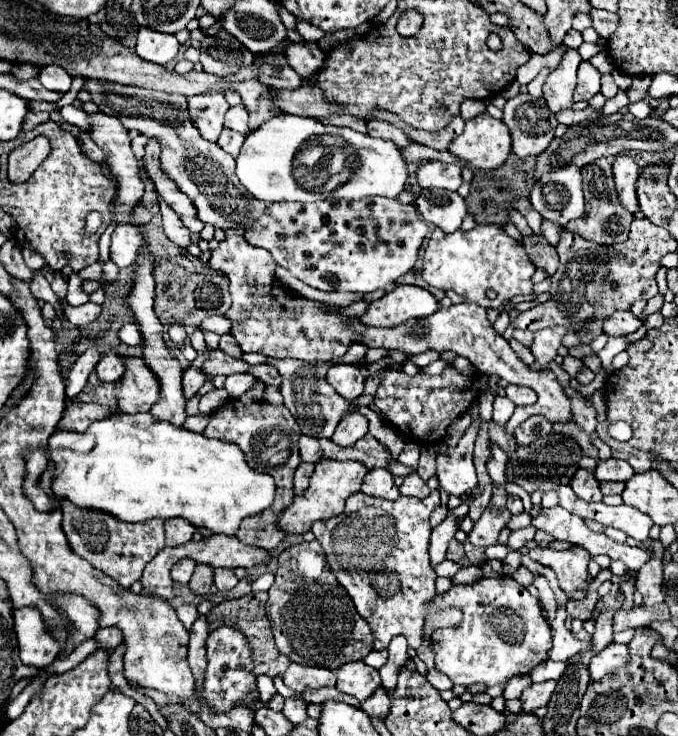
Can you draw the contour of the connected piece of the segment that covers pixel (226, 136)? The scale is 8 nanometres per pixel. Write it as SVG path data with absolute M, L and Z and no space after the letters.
M224 129L222 135L218 137L218 145L220 145L226 153L230 153L232 157L236 157L236 153L240 151L240 145L242 145L242 143L244 143L244 135L240 135L240 133L232 131L232 129Z

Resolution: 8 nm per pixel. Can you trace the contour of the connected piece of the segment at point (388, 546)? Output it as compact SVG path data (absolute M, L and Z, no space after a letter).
M438 489L430 491L430 495L424 499L400 497L398 501L386 501L386 499L370 497L358 491L346 499L344 513L328 521L318 521L316 525L312 525L312 533L316 535L316 541L324 549L330 571L348 591L356 609L374 631L374 649L386 649L390 639L396 635L404 635L412 649L418 649L424 641L422 639L424 603L428 601L428 597L432 597L432 593L436 593L434 589L436 573L430 567L430 555L428 555L430 531L432 531L428 519L430 519L430 513L438 505L440 505Z

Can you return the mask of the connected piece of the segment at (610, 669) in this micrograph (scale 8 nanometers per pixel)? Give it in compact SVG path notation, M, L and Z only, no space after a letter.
M612 643L596 657L592 657L588 671L592 681L600 681L602 677L626 667L630 663L630 647L626 643Z

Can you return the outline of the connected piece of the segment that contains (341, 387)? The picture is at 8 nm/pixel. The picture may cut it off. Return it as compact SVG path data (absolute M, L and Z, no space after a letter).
M332 365L328 369L328 383L350 401L364 393L364 377L358 365Z

